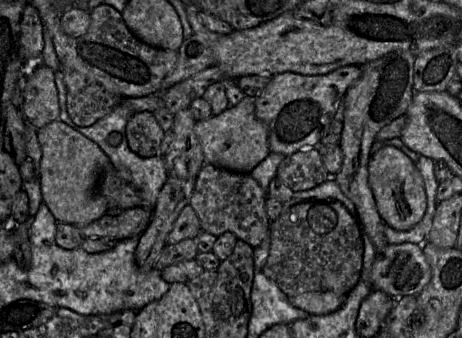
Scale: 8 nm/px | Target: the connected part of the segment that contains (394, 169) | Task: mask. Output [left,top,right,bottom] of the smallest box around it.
[368,146,427,231]

